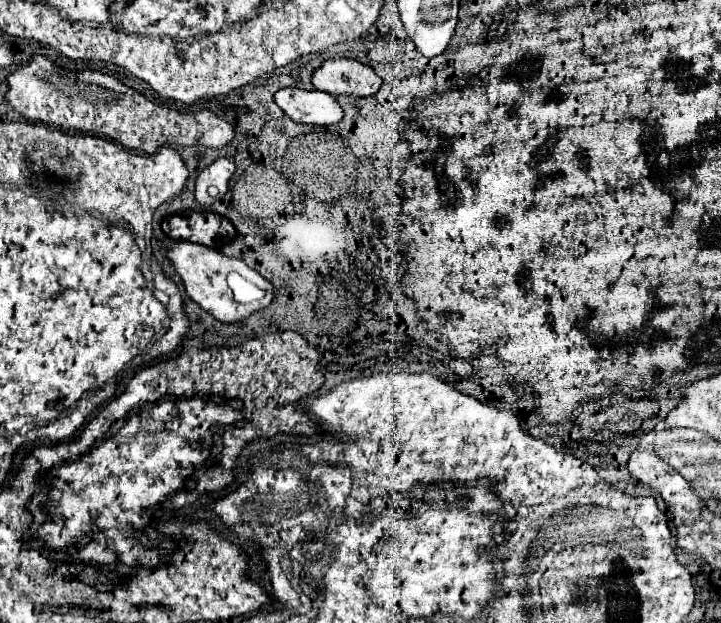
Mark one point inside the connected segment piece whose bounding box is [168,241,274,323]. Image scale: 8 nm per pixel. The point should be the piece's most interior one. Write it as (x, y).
(203, 270)

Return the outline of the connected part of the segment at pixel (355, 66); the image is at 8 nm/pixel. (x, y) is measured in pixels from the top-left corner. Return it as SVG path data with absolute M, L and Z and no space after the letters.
M328 59L312 75L316 89L330 95L370 97L380 89L380 77L372 67L354 59Z

